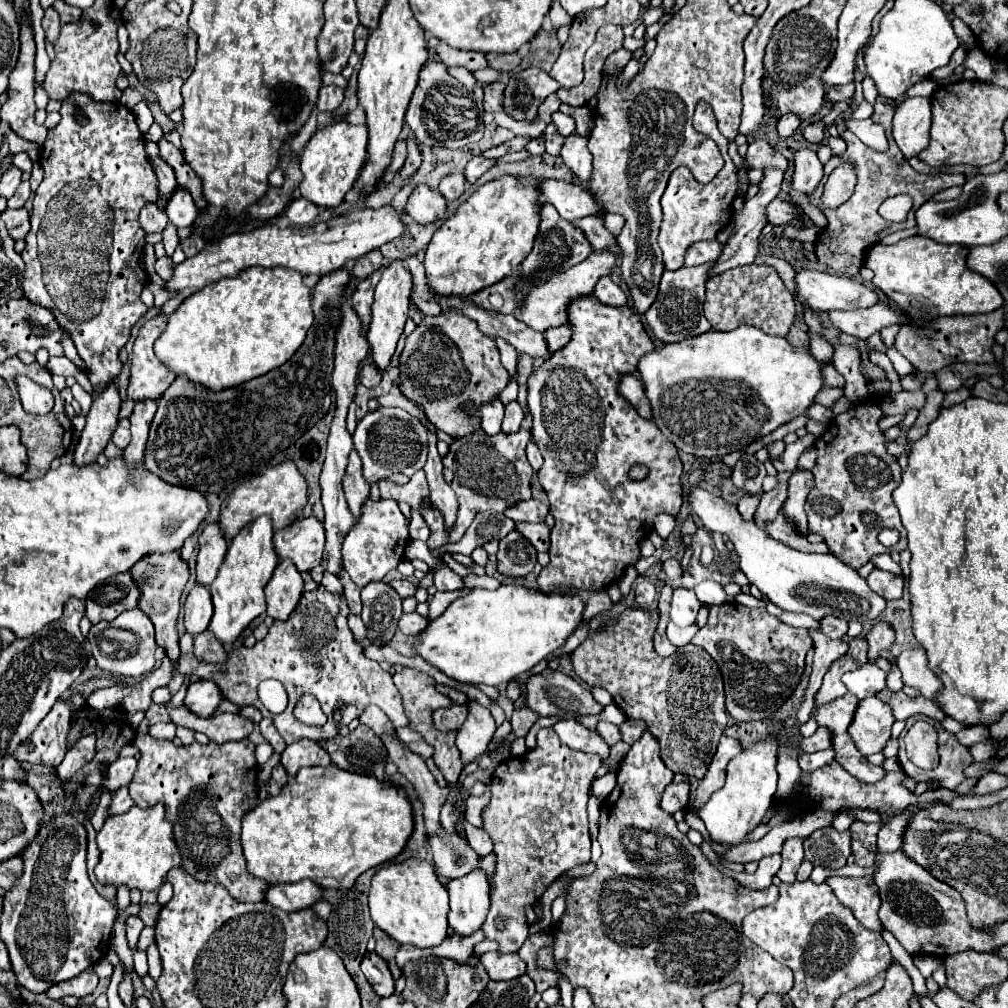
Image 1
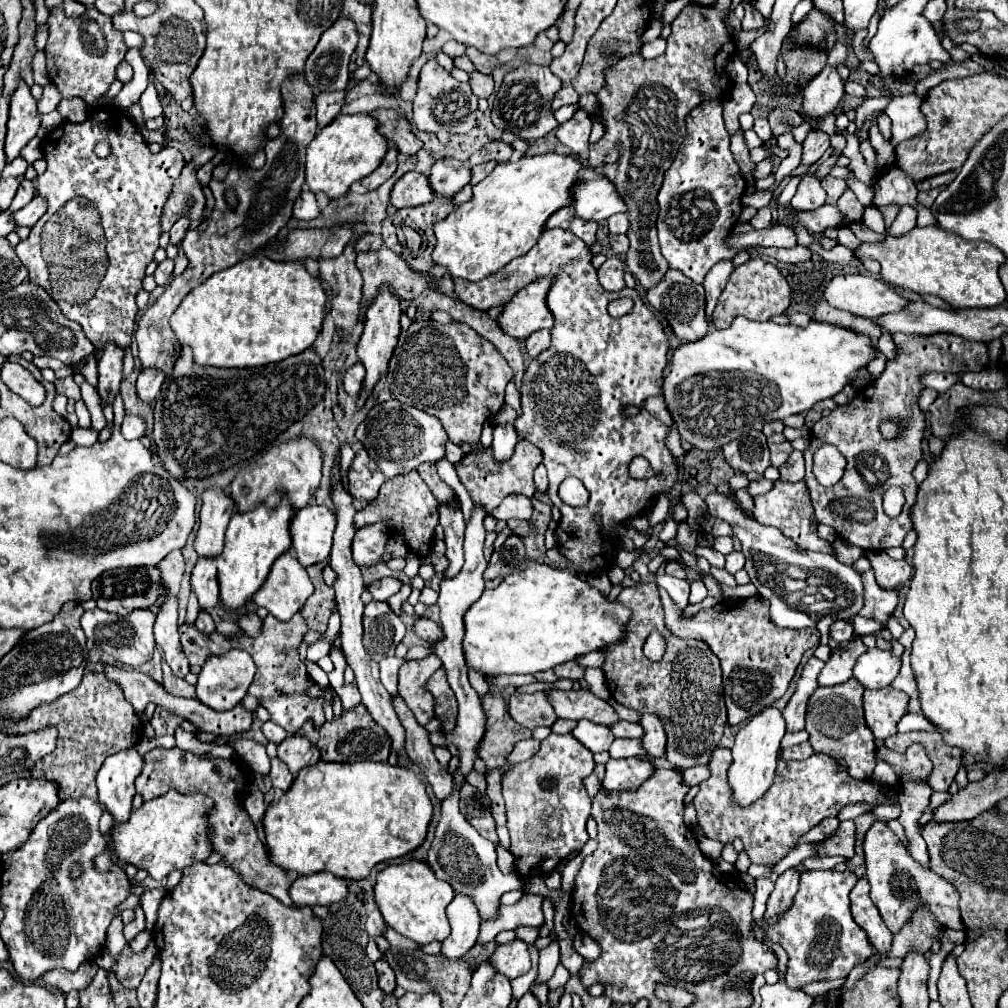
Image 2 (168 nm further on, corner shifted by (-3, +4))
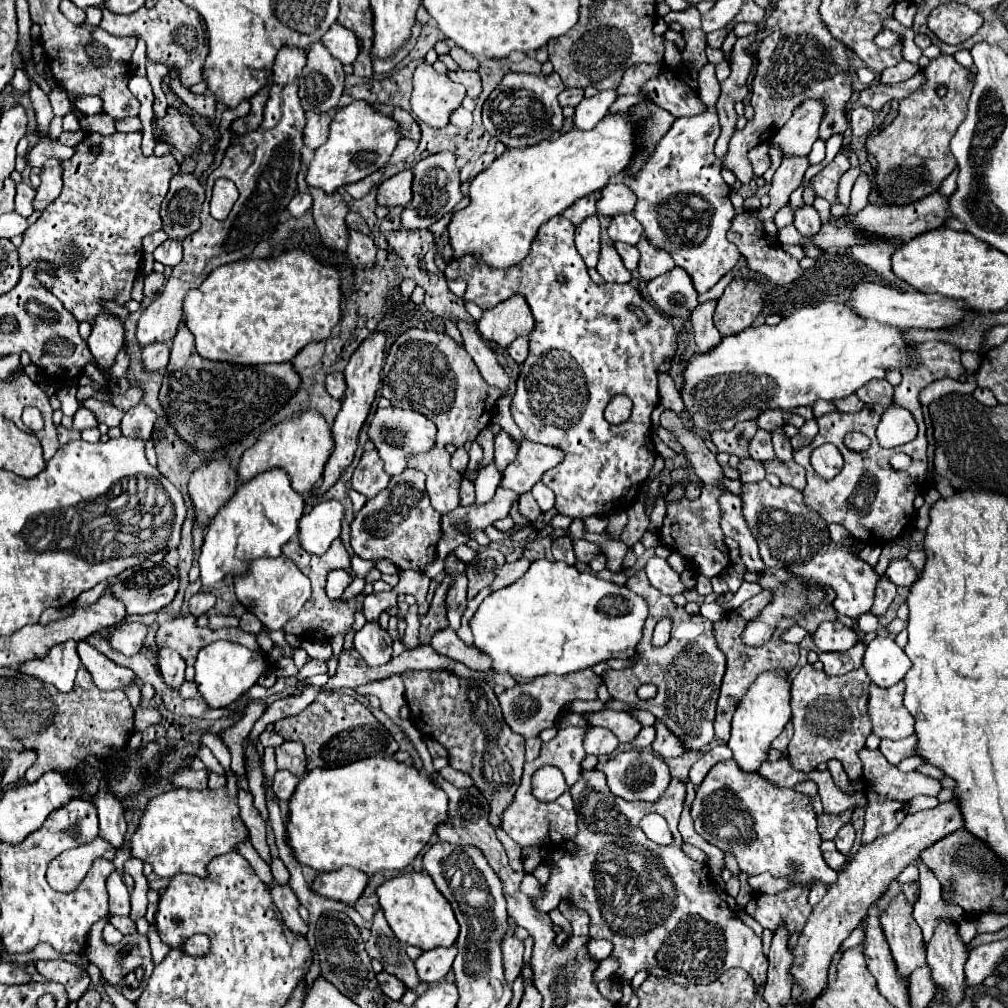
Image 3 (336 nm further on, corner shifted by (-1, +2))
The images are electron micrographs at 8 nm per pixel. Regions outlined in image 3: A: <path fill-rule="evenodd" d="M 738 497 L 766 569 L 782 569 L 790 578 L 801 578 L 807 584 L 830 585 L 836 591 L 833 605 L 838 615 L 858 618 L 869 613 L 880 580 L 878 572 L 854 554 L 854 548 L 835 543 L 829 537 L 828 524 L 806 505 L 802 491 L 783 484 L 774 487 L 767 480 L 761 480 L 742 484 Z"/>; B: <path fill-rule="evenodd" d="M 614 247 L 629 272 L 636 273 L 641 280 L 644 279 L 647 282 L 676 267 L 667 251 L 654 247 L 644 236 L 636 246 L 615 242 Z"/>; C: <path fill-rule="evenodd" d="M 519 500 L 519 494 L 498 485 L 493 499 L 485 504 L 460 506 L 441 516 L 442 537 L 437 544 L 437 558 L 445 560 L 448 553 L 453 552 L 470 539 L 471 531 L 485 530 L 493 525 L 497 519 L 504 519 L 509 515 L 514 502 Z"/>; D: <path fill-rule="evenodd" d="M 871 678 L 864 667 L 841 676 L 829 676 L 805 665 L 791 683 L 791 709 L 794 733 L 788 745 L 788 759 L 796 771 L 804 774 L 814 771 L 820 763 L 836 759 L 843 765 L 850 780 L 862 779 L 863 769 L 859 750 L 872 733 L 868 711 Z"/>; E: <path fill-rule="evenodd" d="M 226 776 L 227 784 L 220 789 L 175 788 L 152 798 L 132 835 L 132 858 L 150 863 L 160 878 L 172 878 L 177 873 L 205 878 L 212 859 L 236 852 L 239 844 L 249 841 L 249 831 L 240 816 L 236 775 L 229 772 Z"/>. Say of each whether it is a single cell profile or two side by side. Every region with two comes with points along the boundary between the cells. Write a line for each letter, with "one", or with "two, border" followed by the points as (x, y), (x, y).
A: one
B: two, border (636, 246), (635, 248), (640, 255), (636, 273)
C: one
D: one
E: one

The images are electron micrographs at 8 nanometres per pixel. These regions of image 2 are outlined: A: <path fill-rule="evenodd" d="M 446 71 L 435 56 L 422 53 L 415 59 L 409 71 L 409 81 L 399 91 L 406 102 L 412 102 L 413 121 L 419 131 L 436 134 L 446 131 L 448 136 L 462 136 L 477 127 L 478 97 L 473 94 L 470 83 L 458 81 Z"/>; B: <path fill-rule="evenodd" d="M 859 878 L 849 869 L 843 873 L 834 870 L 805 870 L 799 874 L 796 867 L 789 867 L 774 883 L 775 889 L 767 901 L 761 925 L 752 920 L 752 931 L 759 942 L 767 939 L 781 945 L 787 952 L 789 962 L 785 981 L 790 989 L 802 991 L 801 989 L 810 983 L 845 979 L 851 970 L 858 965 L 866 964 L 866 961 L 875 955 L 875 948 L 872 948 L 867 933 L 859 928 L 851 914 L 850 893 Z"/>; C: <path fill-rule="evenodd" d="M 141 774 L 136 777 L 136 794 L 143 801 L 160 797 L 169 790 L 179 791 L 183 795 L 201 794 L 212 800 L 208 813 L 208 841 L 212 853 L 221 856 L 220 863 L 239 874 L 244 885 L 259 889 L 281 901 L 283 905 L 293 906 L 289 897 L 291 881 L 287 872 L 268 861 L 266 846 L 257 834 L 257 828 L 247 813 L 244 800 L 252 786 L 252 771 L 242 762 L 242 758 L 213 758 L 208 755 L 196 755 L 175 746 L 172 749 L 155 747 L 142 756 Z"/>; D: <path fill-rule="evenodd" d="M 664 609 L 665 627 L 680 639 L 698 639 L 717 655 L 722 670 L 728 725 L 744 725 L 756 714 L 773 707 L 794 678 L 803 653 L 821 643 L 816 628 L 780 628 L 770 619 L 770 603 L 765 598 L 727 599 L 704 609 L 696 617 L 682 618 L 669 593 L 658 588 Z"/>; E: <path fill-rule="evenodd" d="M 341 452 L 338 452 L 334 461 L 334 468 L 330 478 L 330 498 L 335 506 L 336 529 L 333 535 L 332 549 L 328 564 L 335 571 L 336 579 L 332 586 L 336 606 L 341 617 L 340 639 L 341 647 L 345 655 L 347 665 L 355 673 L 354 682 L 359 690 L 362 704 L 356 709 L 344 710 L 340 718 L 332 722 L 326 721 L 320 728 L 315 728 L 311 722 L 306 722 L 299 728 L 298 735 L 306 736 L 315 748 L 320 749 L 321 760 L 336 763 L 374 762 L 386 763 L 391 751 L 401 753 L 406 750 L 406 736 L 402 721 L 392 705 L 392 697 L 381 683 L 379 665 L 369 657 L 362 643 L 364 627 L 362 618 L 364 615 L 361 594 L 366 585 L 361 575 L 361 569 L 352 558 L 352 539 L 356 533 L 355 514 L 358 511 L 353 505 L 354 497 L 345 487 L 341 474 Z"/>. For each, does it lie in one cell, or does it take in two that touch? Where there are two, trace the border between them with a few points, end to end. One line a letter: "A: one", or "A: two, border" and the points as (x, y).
A: two, border (431, 56), (420, 69), (413, 101)
B: two, border (800, 874), (797, 890), (790, 904), (772, 922), (765, 915)
C: one
D: one
E: two, border (363, 703), (370, 716), (388, 734), (392, 750)

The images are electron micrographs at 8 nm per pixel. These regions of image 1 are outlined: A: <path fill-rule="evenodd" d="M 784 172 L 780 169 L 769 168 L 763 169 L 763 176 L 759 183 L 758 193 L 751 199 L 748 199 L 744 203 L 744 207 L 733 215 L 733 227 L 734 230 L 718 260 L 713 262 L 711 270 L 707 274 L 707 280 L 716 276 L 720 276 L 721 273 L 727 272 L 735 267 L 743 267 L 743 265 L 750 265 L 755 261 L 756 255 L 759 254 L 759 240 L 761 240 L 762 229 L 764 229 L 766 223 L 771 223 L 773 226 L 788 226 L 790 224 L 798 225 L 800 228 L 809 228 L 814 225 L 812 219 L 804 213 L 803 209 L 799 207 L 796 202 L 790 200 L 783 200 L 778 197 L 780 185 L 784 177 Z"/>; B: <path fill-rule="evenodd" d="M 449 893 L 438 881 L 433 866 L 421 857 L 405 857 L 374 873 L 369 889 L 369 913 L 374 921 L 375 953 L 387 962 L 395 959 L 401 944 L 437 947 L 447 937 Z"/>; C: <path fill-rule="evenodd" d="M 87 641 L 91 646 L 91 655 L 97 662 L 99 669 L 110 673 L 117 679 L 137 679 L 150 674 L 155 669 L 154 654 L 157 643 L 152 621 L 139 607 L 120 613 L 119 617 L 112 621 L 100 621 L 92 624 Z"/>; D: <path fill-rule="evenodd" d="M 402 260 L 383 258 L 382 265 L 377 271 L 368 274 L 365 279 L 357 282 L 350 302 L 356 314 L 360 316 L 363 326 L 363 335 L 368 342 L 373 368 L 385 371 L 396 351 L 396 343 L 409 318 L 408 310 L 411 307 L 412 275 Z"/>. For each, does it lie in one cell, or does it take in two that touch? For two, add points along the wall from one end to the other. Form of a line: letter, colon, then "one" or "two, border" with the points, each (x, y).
A: two, border (777, 196), (766, 207), (768, 222)
B: two, border (375, 926), (379, 926), (400, 944)
C: one
D: two, border (391, 262), (381, 272), (379, 280), (373, 289), (370, 319), (364, 335)

